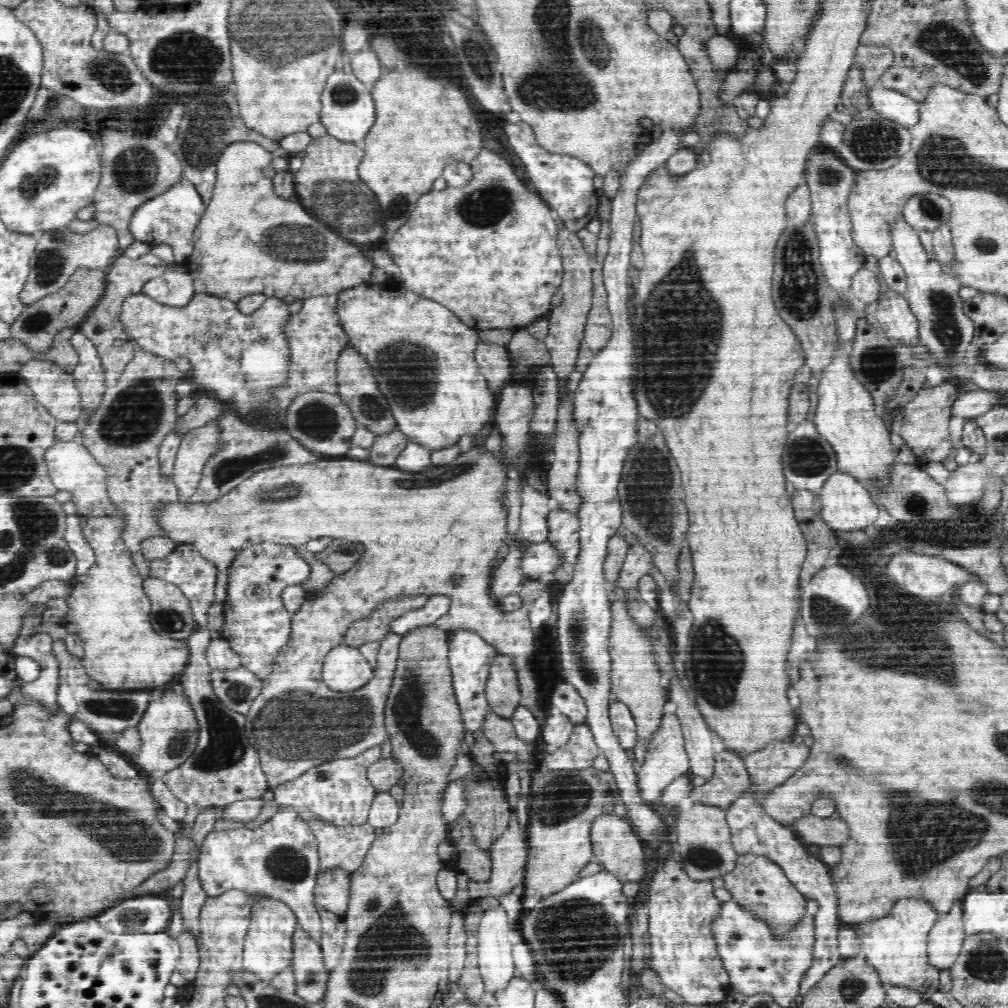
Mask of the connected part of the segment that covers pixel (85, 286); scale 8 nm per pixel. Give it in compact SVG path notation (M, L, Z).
M78 269L64 289L26 306L24 312L11 324L11 337L22 340L33 352L48 352L54 337L61 330L76 329L102 300L107 288L105 274L106 270Z

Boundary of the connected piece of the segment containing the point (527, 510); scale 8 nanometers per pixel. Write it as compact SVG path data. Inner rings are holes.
M530 486L522 488L522 510L520 513L520 532L531 543L543 543L547 540L546 516L548 496L538 494Z

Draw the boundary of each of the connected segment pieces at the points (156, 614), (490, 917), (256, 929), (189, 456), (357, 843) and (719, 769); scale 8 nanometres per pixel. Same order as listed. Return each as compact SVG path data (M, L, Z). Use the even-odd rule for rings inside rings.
M157 576L144 580L144 592L151 602L150 625L159 635L187 640L195 631L190 601L172 582Z
M500 905L495 909L488 909L484 912L481 922L479 924L480 934L478 944L480 944L480 950L478 952L477 961L480 960L479 972L482 976L485 989L490 994L495 995L498 989L506 986L512 978L514 978L514 960L512 960L512 944L508 940L508 934L510 934L510 925L507 919L506 911Z
M262 898L251 907L250 928L244 941L243 964L245 970L253 971L262 981L270 984L278 971L291 966L293 959L293 932L297 918L292 907L282 899Z
M213 422L190 430L181 440L175 455L173 481L178 494L194 496L206 460L215 451L219 430Z
M312 817L308 820L312 834L318 842L318 874L330 870L353 873L362 866L362 858L377 840L373 826L367 822L356 826L338 826L325 819Z
M724 750L715 757L713 777L703 785L692 786L693 802L710 803L726 810L738 797L752 790L754 782L748 777L746 764L731 750Z

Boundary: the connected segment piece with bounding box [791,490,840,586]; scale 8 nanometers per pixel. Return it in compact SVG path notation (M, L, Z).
M795 490L791 495L791 505L798 526L807 542L806 558L800 570L800 582L806 585L828 558L838 555L837 538L821 515L821 496L809 490Z

